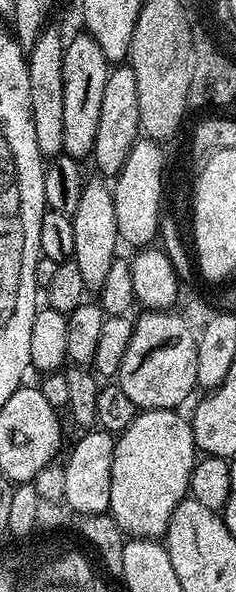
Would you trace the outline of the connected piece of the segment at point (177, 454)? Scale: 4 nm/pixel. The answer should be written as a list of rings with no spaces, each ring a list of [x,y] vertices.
[[[143,409],[126,430],[117,434],[108,512],[123,534],[131,538],[161,538],[172,519],[172,511],[190,492],[196,446],[190,422],[180,414],[178,409]]]

